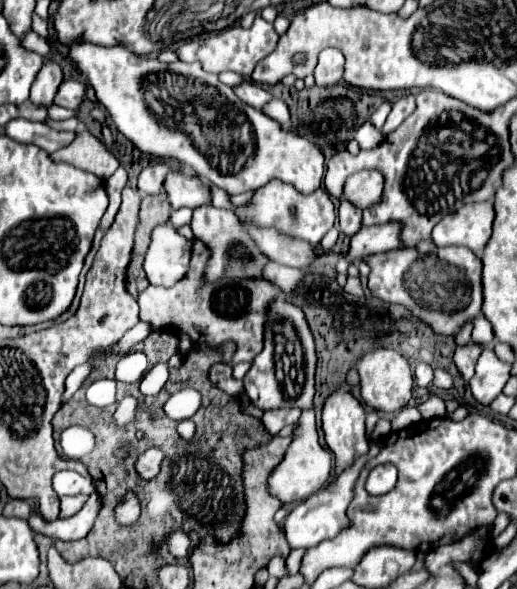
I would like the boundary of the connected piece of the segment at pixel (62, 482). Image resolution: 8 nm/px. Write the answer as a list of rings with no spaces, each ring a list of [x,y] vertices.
[[[58,472],[54,474],[54,492],[58,496],[76,496],[76,494],[92,494],[94,482],[90,478],[82,478],[78,472]]]

